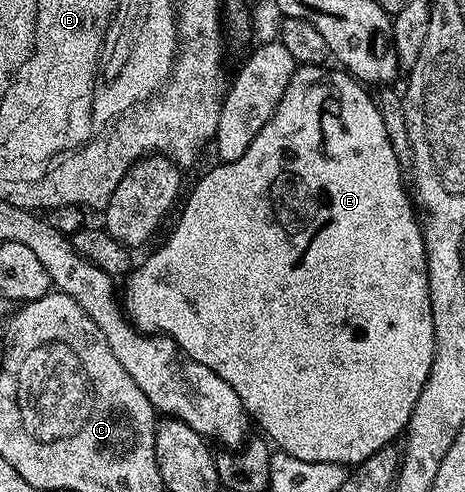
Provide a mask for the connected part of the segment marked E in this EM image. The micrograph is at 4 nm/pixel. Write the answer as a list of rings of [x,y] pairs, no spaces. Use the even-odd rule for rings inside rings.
[[[306,63],[298,66],[296,70],[297,72],[294,75],[290,74],[288,76],[289,84],[279,101],[279,105],[275,109],[275,113],[269,118],[267,125],[263,125],[263,129],[259,129],[259,137],[255,137],[255,141],[251,141],[251,145],[247,145],[247,153],[243,153],[243,157],[239,157],[230,163],[218,162],[216,164],[217,167],[211,168],[194,185],[193,192],[189,195],[189,200],[187,200],[187,195],[187,198],[184,200],[184,203],[186,202],[185,208],[183,208],[183,203],[183,206],[180,208],[180,211],[182,210],[181,216],[178,217],[177,224],[173,227],[173,232],[166,237],[165,244],[158,251],[151,252],[142,263],[140,260],[139,265],[134,266],[131,274],[124,280],[124,283],[126,282],[125,287],[123,283],[123,307],[127,312],[128,318],[131,320],[132,326],[136,327],[138,331],[168,335],[169,338],[174,339],[179,345],[179,349],[183,349],[183,353],[187,353],[187,357],[199,361],[199,365],[207,365],[207,369],[211,369],[211,373],[223,377],[223,381],[227,381],[227,385],[231,385],[231,389],[235,389],[235,393],[239,397],[241,404],[245,407],[246,413],[249,414],[250,420],[256,426],[258,423],[266,431],[264,434],[267,436],[270,444],[276,445],[282,451],[291,453],[291,457],[299,457],[303,461],[327,461],[328,463],[340,463],[342,465],[356,465],[367,457],[371,457],[371,453],[390,446],[396,440],[393,438],[396,435],[398,438],[405,428],[409,426],[409,418],[415,409],[415,401],[419,401],[419,393],[423,393],[423,385],[427,381],[429,370],[433,364],[433,350],[437,348],[437,342],[435,341],[433,310],[431,309],[429,282],[427,281],[425,236],[418,216],[417,219],[413,216],[414,200],[411,198],[411,195],[411,200],[409,200],[409,195],[405,192],[405,183],[401,180],[403,165],[397,160],[397,154],[391,143],[387,125],[383,121],[383,113],[377,107],[376,98],[372,94],[369,96],[365,92],[368,90],[344,69],[332,71],[329,65]]]

